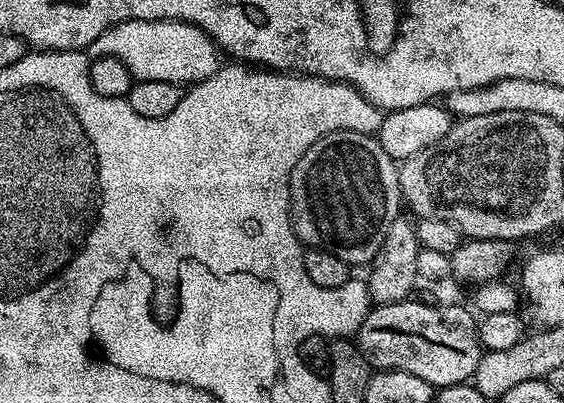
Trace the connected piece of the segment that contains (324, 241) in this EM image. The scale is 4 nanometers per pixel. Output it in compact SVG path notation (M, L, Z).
M340 131L339 133L324 135L316 143L312 143L312 147L308 147L308 151L304 151L300 163L296 163L296 167L290 176L290 218L294 224L298 240L302 242L303 246L311 249L323 249L340 259L344 259L346 264L351 267L362 264L362 266L365 266L374 260L374 256L380 251L380 243L384 243L384 235L388 235L388 227L392 227L392 219L400 216L398 205L400 206L401 201L402 190L398 187L398 165L387 155L384 147L380 147L377 136L368 133Z

